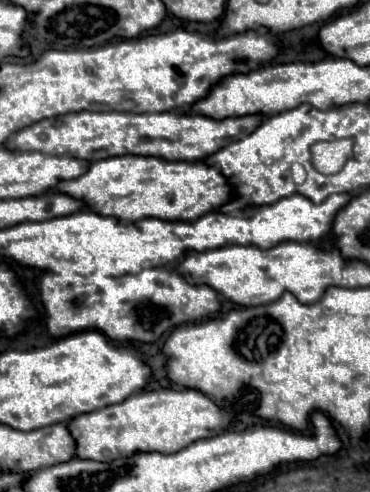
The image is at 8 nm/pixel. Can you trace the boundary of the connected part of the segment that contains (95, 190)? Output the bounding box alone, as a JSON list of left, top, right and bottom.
[52,156,230,224]

